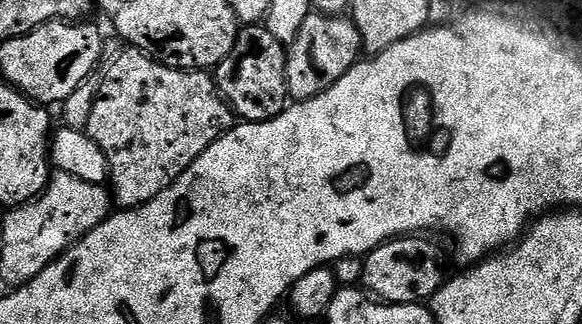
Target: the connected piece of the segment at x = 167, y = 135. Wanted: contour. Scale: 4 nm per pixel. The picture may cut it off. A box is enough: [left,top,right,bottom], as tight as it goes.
[87,49,234,209]

